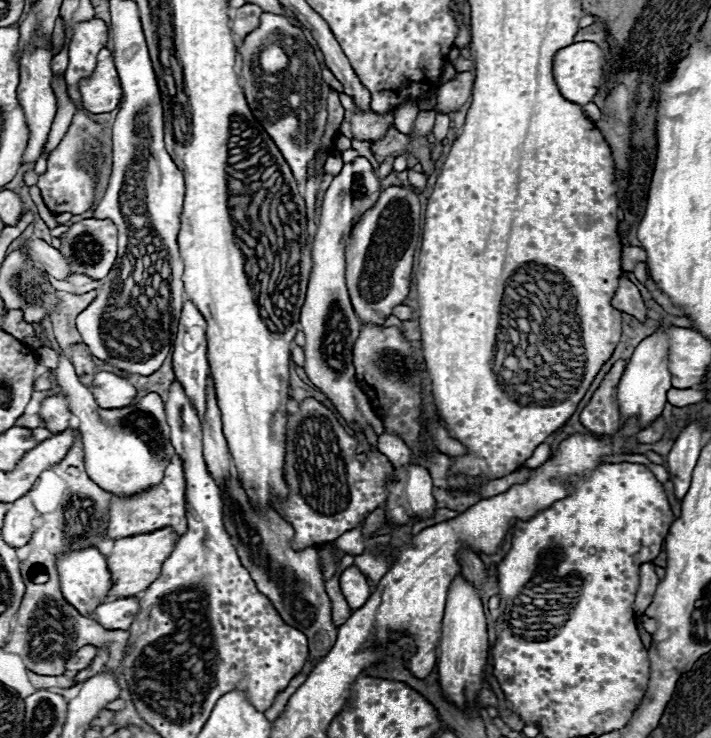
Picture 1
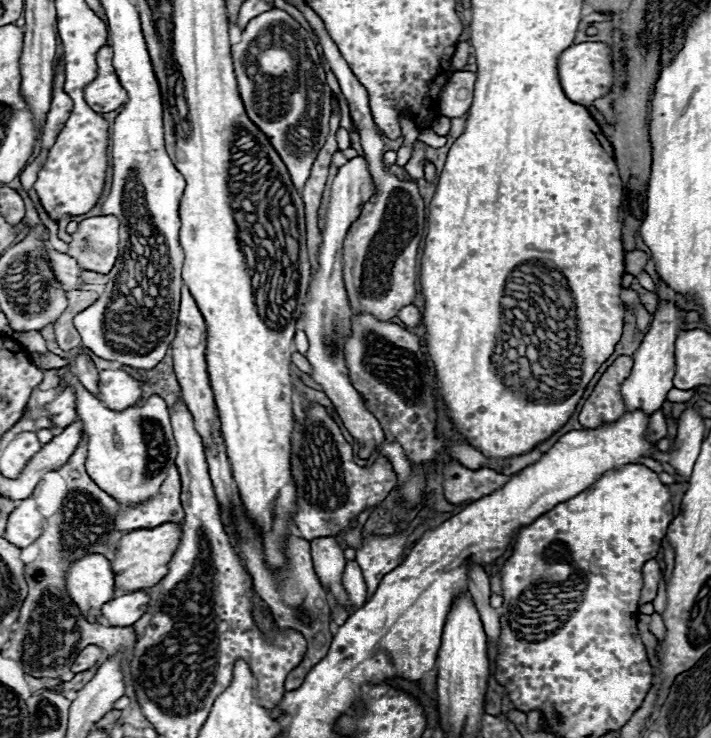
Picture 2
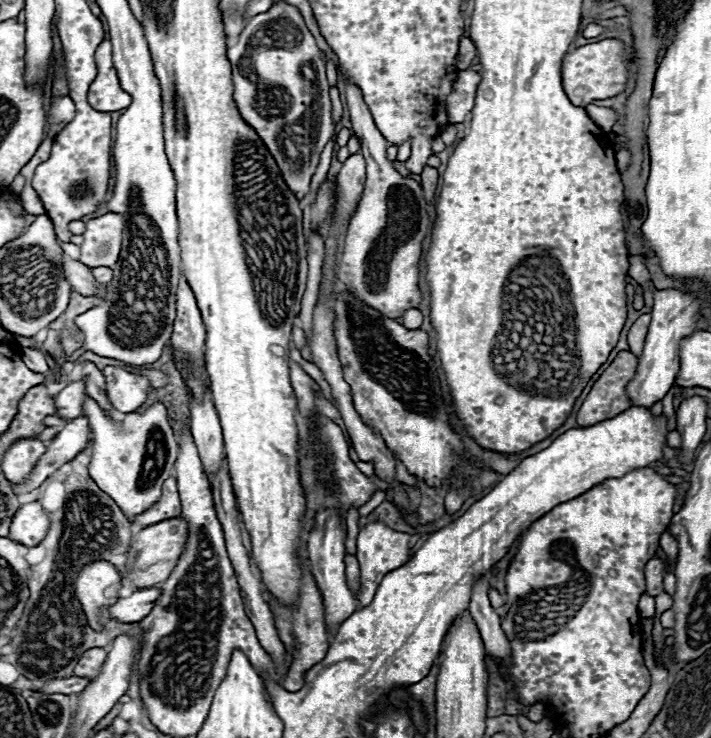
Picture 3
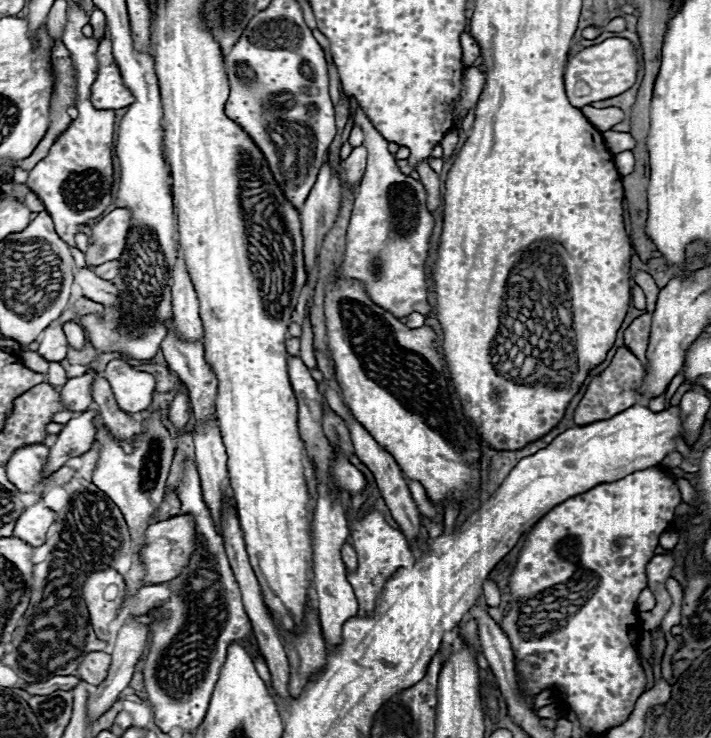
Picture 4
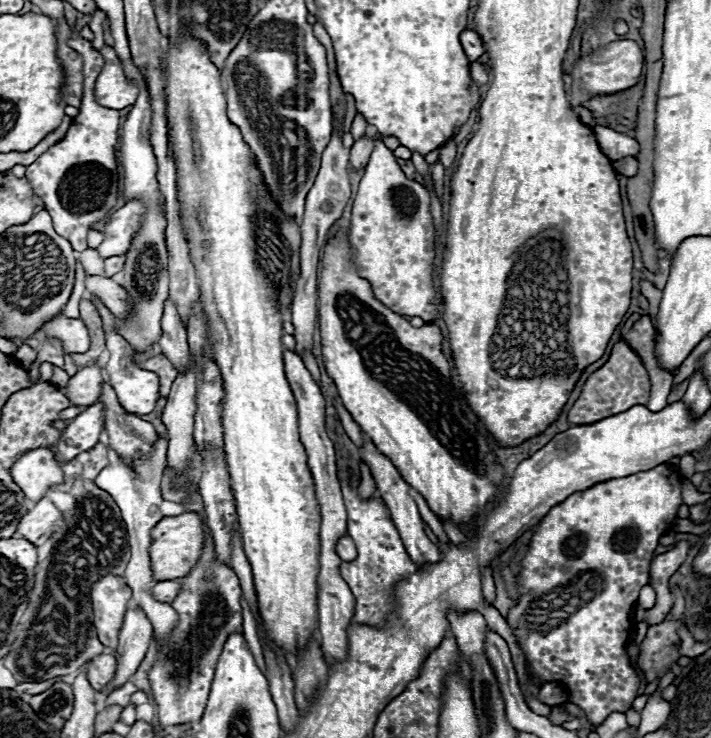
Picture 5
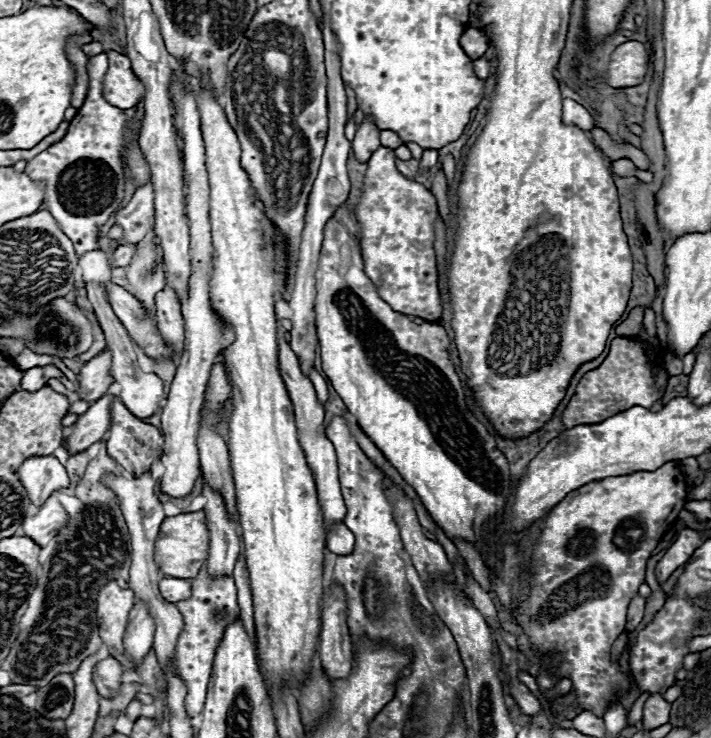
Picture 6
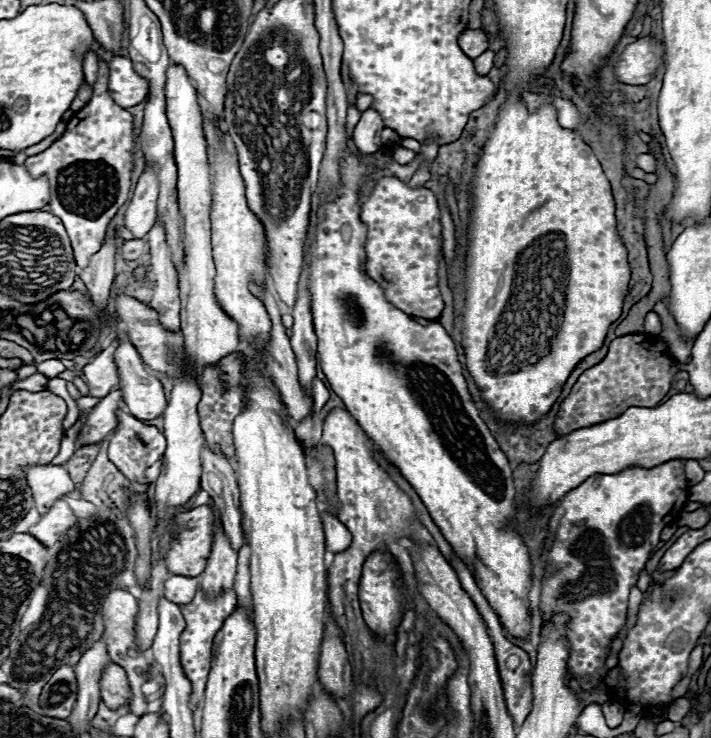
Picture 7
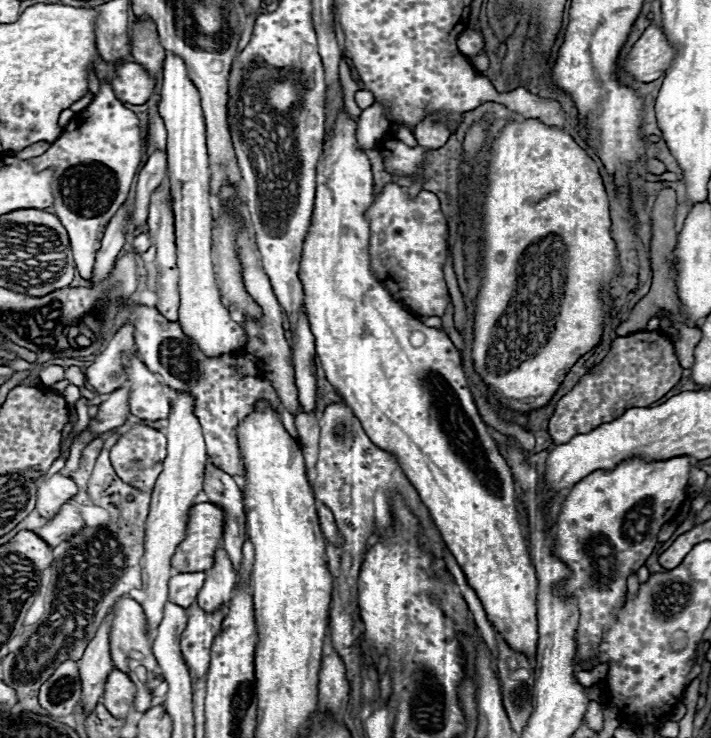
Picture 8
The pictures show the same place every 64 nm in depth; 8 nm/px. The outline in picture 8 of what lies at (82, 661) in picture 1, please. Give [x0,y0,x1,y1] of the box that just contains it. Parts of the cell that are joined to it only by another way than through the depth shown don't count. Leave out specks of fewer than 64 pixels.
[104,668,136,718]

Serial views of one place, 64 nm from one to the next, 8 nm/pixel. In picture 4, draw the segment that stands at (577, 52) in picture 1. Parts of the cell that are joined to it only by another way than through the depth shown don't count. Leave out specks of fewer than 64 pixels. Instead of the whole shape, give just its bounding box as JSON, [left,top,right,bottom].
[564,38,638,108]

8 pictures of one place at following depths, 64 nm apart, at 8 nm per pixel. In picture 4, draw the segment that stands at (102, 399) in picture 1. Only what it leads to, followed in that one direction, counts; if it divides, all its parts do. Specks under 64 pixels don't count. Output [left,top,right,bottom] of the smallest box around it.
[104,358,156,414]

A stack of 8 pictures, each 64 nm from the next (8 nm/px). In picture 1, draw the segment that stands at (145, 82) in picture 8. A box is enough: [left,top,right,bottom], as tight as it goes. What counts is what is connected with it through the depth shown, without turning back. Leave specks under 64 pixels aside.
[78,48,122,114]

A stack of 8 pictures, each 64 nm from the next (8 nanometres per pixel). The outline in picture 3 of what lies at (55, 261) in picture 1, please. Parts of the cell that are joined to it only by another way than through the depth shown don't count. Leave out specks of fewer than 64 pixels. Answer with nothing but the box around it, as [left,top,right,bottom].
[60,256,104,296]

